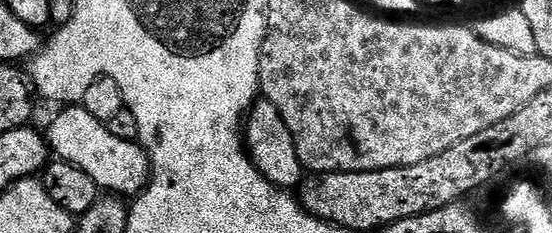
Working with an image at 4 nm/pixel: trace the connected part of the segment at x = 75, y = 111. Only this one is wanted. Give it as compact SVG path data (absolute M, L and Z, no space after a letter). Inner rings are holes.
M66 105L59 111L62 112L50 123L48 146L61 162L84 169L99 189L118 197L137 197L146 190L150 182L150 158L141 143L116 137L109 132L107 124L92 117L81 105Z

